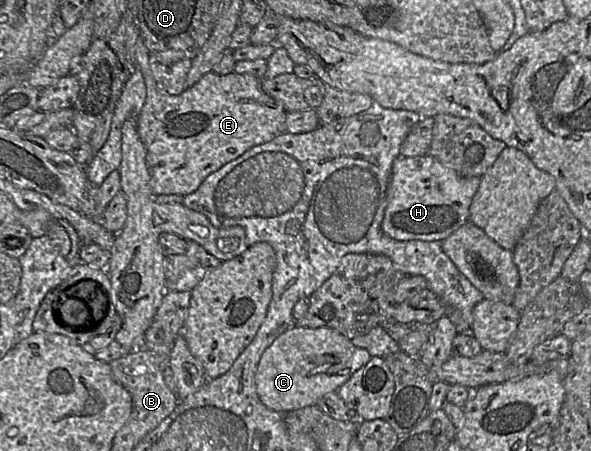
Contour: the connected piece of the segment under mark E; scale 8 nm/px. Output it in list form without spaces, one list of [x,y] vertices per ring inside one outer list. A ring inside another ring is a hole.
[[[141,36],[135,45],[135,60],[146,84],[146,100],[136,117],[139,138],[146,149],[153,195],[186,196],[198,189],[211,173],[235,160],[247,150],[267,143],[286,132],[286,114],[282,105],[262,89],[262,80],[250,74],[218,75],[209,72],[179,95],[160,90],[151,71],[150,51]]]

